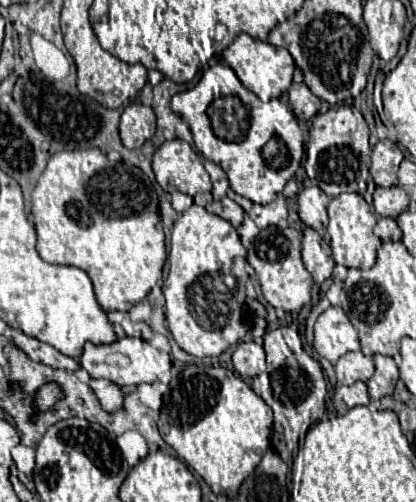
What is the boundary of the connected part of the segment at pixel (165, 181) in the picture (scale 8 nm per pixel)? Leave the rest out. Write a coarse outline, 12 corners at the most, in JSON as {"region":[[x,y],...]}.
{"region":[[185,140],[163,142],[153,172],[165,192],[211,192],[201,158]]}

